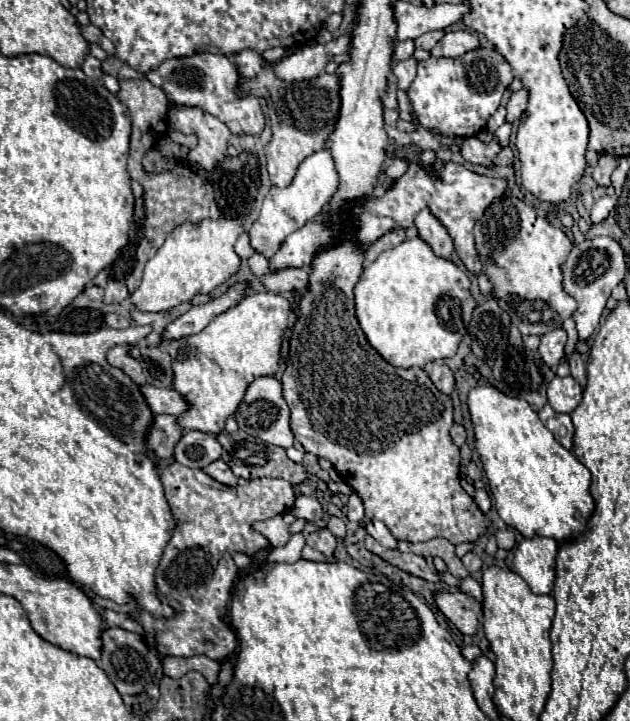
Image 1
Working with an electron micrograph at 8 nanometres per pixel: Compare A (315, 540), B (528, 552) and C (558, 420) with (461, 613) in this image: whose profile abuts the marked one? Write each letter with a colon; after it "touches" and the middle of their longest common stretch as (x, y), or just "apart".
A: apart
B: apart
C: apart

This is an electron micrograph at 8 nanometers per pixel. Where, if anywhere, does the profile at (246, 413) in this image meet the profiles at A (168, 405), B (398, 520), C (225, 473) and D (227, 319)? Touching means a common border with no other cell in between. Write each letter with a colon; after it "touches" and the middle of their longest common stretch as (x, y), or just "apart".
A: apart
B: touches (288, 407)
C: apart
D: touches (247, 387)

